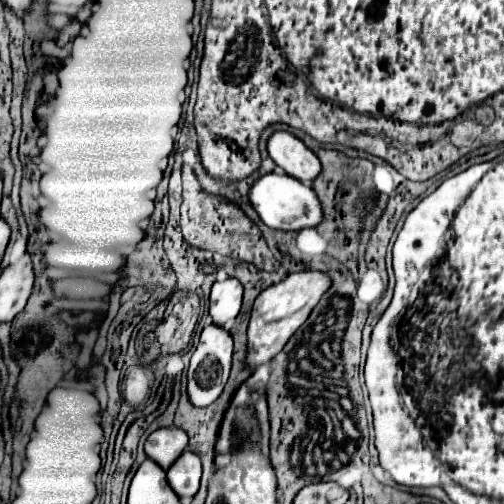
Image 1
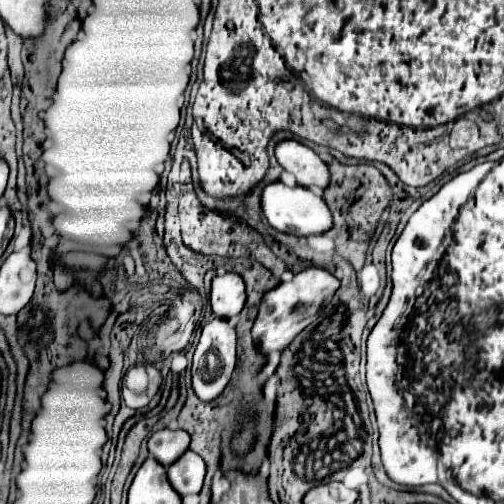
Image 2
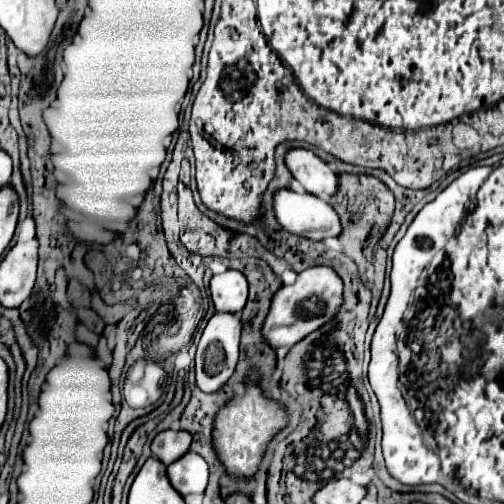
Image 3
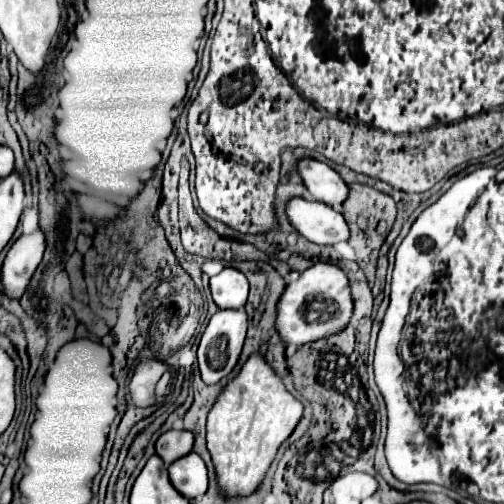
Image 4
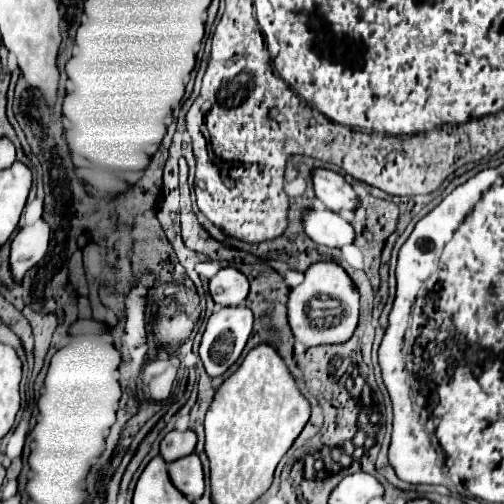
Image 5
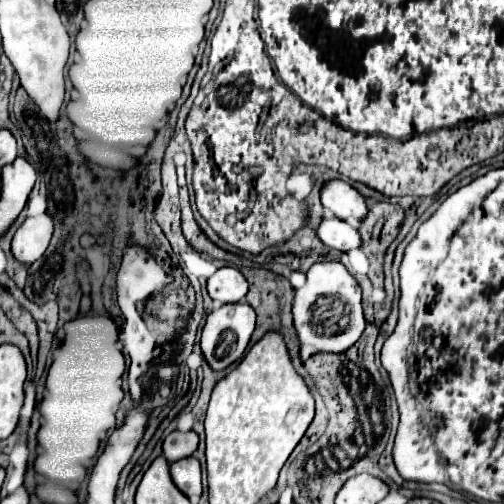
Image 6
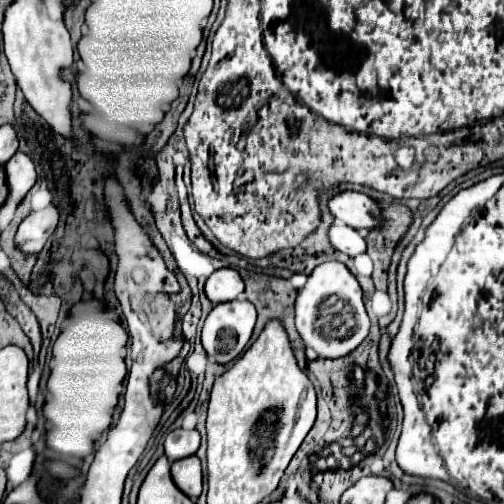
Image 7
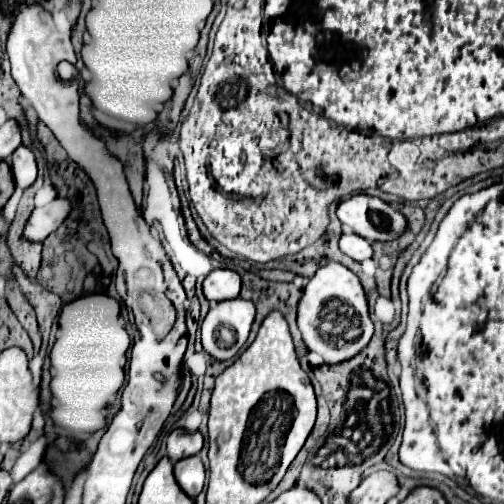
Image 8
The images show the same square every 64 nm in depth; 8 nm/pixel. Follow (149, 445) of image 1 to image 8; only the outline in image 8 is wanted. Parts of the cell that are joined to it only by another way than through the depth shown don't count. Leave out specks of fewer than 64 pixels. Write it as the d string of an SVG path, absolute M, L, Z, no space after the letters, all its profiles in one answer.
M178 428L168 436L168 458L172 462L178 462L182 458L194 456L202 450L202 444L204 444L204 438L200 432Z

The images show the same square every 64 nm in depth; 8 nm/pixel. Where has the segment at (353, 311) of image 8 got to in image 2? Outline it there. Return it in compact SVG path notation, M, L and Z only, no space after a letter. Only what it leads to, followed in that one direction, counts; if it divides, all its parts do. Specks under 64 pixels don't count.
M306 268L294 276L292 282L282 282L278 288L264 296L264 308L260 308L260 316L252 328L252 336L262 350L262 354L270 356L276 350L284 350L290 342L310 324L314 324L322 308L332 302L336 290L340 288L340 280L322 268Z

